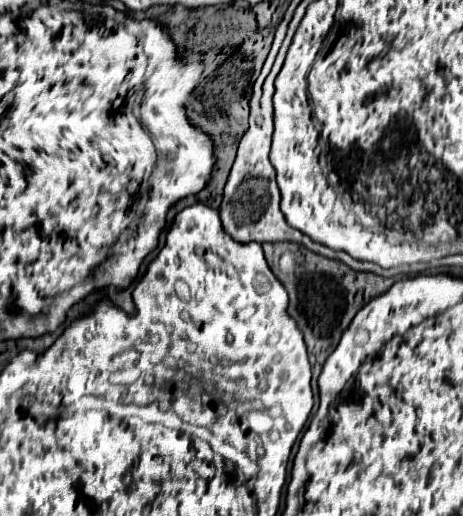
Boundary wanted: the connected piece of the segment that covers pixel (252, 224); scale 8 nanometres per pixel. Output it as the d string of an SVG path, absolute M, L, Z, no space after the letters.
M284 46L284 54L268 54L266 64L262 68L262 76L258 78L256 90L250 98L250 128L246 130L246 134L240 140L238 146L238 154L234 160L234 166L230 170L228 182L224 186L224 200L220 206L220 218L222 218L222 226L224 230L238 242L280 242L280 240L288 240L288 242L302 242L306 248L310 248L316 254L322 254L326 258L338 258L342 262L346 262L350 268L354 270L362 270L362 272L374 272L384 276L386 270L382 270L380 266L374 266L372 262L358 262L356 258L352 260L350 254L342 252L342 250L332 250L328 246L322 246L318 242L314 242L310 236L302 234L300 230L288 226L282 210L280 210L280 190L276 186L276 174L274 174L274 166L270 162L270 142L272 142L272 132L274 132L273 122L273 103L272 96L274 94L274 81L280 72L288 48Z

